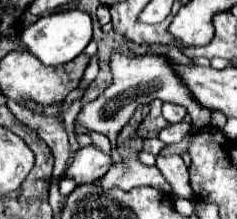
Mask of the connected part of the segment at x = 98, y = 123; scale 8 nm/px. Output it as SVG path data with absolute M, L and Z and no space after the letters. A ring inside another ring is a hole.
M150 52L148 54L140 54L140 56L134 56L134 54L112 54L110 68L112 68L112 76L114 76L112 86L104 94L100 94L94 102L86 104L80 110L80 114L76 116L76 122L78 122L76 134L84 134L88 130L94 130L94 132L100 132L100 134L108 136L112 146L114 146L116 134L124 128L124 124L134 114L134 110L140 104L150 104L154 98L184 106L188 110L188 114L192 116L192 124L196 128L210 126L212 112L204 110L204 106L200 106L198 102L194 102L194 98L190 98L188 88L172 72L172 68L168 66L164 54L150 54Z

